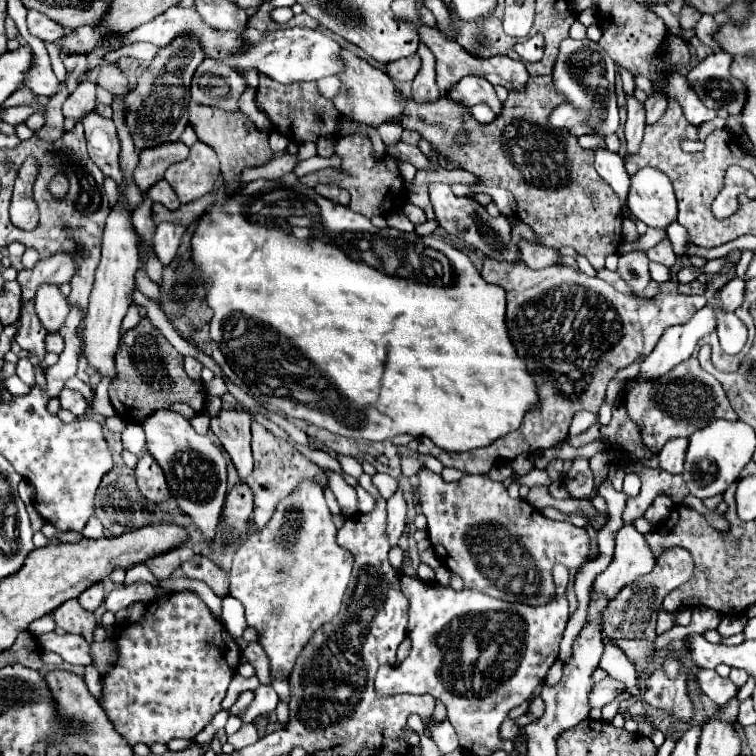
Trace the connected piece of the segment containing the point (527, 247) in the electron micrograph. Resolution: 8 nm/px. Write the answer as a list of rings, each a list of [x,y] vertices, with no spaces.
[[[520,239],[518,241],[518,249],[520,249],[520,255],[522,255],[522,261],[526,265],[530,265],[532,269],[544,269],[544,267],[560,263],[556,249],[538,247],[538,245],[530,243],[528,239]]]

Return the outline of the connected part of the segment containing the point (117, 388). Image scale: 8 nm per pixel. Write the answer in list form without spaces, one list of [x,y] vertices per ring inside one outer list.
[[[140,317],[138,325],[126,331],[116,351],[116,377],[110,385],[110,401],[120,417],[128,423],[138,423],[154,409],[170,407],[170,403],[182,401],[200,411],[206,399],[204,385],[192,381],[182,363],[184,357],[168,343],[168,339],[150,323],[148,317]]]

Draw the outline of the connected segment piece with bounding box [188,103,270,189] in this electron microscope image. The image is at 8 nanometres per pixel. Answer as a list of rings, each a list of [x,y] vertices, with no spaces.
[[[190,103],[188,119],[190,119],[190,125],[194,127],[198,139],[204,141],[206,145],[214,147],[214,151],[218,153],[218,159],[222,165],[220,167],[222,177],[224,177],[224,181],[228,181],[228,185],[232,189],[236,189],[240,185],[238,175],[242,173],[244,167],[256,167],[256,165],[264,165],[266,161],[270,161],[268,131],[256,129],[254,123],[242,115],[242,111],[230,111],[228,113],[228,111],[222,111],[218,107]]]

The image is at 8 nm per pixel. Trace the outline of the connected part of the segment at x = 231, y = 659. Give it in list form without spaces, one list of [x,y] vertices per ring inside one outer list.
[[[194,591],[166,593],[154,599],[140,621],[118,625],[114,645],[118,661],[102,677],[102,695],[98,703],[128,745],[146,743],[150,747],[154,743],[168,743],[176,737],[194,739],[220,711],[228,683],[240,663],[238,643]]]

